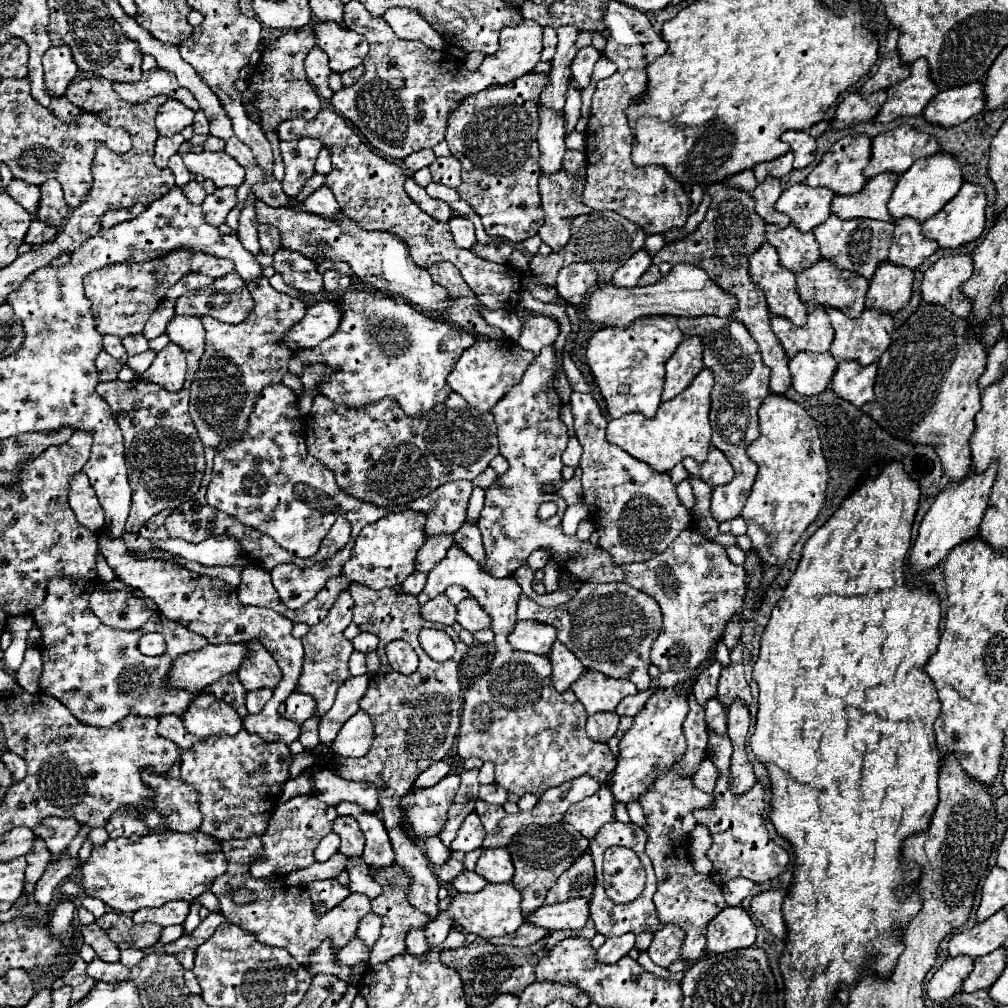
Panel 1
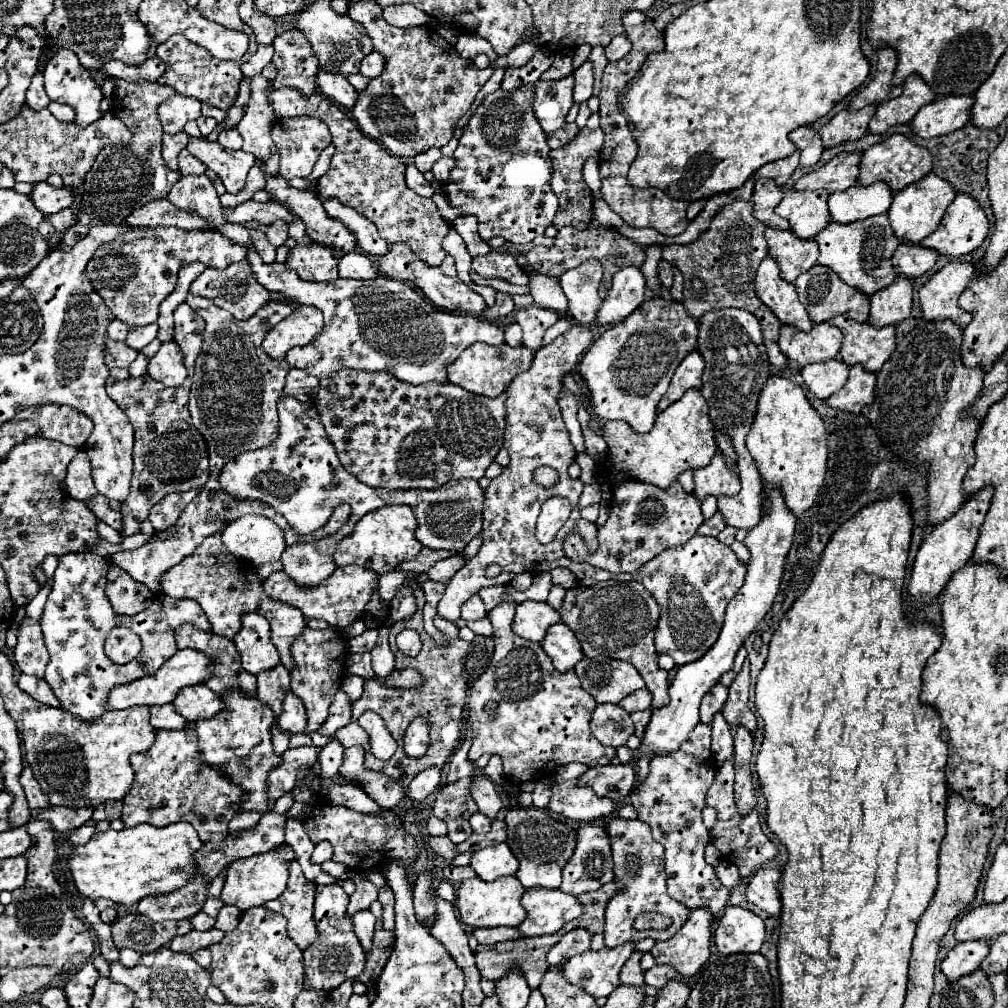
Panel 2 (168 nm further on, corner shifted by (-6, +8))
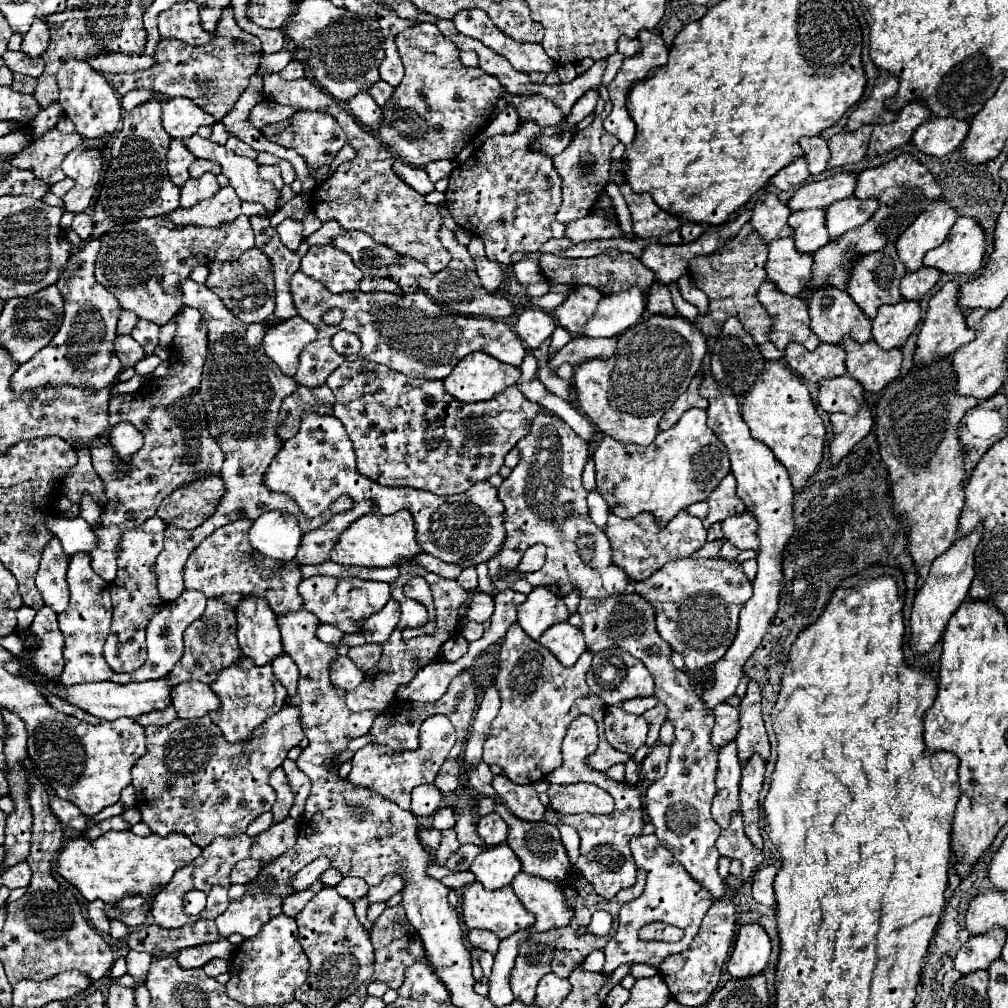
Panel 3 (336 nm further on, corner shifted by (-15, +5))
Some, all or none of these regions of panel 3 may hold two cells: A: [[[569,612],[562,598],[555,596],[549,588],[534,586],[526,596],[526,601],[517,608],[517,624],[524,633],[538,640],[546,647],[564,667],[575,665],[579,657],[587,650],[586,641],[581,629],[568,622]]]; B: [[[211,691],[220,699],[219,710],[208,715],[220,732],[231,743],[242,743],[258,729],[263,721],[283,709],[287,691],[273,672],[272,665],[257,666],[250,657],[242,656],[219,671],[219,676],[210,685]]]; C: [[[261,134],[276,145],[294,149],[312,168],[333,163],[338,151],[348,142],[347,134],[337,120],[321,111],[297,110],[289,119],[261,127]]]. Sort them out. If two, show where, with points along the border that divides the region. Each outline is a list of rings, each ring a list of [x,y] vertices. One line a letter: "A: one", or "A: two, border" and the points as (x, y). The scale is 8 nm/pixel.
A: two, border (567, 621), (552, 624), (538, 639)
B: one
C: one

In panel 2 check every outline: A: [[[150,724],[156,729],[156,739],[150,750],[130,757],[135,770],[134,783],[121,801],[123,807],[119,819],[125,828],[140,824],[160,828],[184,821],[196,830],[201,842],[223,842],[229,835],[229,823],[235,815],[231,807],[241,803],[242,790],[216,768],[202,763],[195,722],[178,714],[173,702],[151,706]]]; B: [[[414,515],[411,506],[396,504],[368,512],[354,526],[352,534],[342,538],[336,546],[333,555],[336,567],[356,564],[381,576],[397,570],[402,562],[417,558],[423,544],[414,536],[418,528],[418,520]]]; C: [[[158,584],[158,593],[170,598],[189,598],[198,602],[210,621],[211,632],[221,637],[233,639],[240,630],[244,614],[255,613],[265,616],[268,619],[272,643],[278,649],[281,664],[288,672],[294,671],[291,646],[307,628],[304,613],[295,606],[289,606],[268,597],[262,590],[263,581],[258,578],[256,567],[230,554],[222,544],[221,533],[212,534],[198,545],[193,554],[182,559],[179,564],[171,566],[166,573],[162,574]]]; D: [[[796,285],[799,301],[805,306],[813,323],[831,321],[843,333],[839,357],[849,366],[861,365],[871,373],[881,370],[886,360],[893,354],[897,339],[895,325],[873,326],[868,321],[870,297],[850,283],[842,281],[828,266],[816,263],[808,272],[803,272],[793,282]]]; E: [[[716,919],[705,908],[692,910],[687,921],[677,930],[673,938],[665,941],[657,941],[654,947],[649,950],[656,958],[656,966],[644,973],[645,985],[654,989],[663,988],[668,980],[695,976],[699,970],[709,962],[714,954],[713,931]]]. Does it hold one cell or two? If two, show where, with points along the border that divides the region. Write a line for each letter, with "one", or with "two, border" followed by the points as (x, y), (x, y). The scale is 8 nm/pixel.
A: two, border (189, 722), (183, 730), (156, 729)
B: one
C: one
D: two, border (831, 320), (838, 313), (845, 313), (855, 321), (867, 321)
E: two, border (657, 964), (668, 963), (681, 977)

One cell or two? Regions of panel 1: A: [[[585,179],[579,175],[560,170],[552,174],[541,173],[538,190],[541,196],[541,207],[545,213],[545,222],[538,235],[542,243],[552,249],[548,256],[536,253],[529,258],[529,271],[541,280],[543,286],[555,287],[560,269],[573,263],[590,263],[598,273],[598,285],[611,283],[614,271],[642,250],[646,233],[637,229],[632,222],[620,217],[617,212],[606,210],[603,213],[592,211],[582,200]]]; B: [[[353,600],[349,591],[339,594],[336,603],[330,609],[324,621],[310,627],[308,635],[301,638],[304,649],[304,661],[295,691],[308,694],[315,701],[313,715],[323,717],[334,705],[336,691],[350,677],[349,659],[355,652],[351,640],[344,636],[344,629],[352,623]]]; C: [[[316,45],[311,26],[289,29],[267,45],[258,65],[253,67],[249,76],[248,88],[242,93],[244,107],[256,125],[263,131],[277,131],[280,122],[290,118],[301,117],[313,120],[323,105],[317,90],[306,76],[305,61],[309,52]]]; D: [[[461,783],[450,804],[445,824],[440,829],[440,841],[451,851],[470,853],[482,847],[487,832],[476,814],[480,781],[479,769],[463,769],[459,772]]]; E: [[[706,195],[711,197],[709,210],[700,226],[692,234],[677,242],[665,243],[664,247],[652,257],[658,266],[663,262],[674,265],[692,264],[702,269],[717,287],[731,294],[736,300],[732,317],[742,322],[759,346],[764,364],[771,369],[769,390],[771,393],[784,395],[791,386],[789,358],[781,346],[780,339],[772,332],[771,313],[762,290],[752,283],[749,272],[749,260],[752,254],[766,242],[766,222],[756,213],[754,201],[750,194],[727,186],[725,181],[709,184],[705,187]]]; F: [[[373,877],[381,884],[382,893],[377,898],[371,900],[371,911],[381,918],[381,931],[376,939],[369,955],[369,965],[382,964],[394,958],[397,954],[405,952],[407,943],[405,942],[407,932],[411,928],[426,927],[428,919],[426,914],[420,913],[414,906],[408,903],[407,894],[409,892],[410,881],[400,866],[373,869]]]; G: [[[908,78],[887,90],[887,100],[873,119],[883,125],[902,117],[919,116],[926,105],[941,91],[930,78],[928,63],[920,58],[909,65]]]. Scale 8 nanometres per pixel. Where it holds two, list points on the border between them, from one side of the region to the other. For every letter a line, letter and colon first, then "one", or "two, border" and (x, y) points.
A: two, border (593, 212), (579, 215), (571, 223), (570, 235), (566, 243), (559, 249), (552, 251)
B: one
C: one
D: two, border (472, 810), (460, 824), (455, 838), (449, 847)
E: one
F: one
G: one

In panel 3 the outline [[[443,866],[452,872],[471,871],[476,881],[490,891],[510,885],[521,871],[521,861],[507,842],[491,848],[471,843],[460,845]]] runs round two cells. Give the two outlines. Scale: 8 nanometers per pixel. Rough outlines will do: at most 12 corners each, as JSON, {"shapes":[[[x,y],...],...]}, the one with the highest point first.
{"shapes":[[[506,842],[479,853],[468,871],[485,889],[511,884],[521,861]],[[460,845],[443,866],[452,872],[467,871],[475,857],[490,847]]]}

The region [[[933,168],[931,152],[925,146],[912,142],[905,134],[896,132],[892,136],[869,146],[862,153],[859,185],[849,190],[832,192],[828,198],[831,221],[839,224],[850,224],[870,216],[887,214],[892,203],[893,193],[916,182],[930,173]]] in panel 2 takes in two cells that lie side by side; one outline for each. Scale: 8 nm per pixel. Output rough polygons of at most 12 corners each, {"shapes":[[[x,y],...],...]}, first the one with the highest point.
{"shapes":[[[896,132],[862,153],[858,183],[896,193],[932,171],[925,146]],[[884,181],[832,192],[831,221],[850,224],[887,214]]]}

